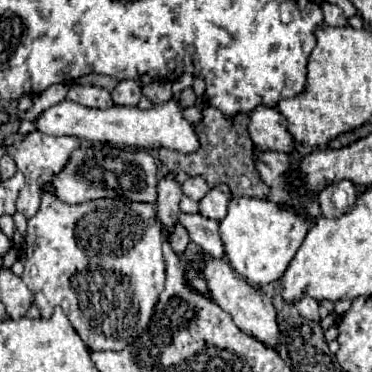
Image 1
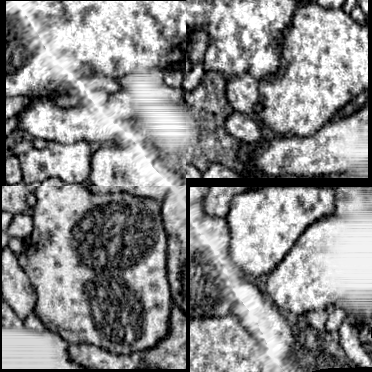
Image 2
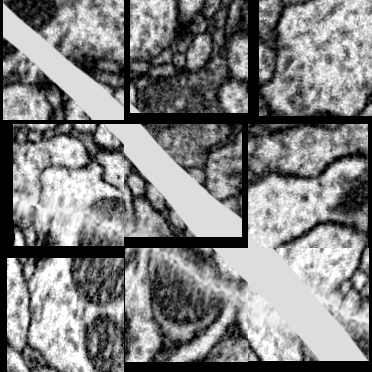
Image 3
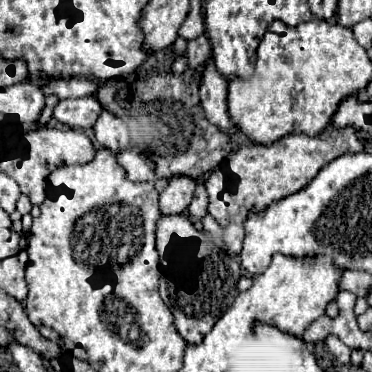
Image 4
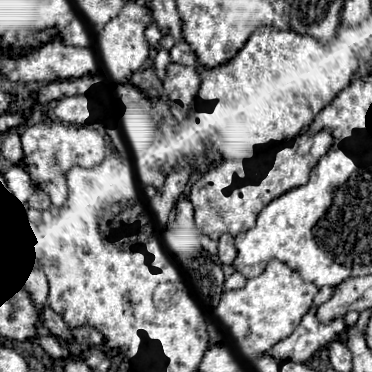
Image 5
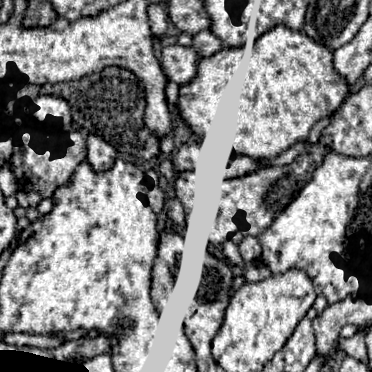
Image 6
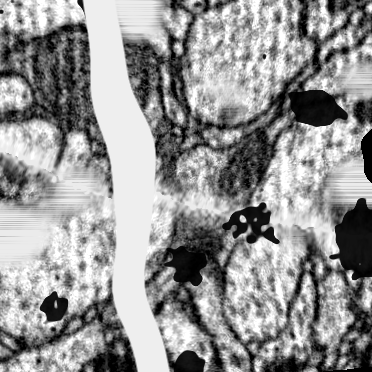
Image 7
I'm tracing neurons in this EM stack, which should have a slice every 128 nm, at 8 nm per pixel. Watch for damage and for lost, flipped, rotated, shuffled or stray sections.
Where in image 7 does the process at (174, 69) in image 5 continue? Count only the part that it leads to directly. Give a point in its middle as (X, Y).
(175, 19)

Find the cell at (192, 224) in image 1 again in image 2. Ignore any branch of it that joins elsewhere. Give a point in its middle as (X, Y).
(216, 229)

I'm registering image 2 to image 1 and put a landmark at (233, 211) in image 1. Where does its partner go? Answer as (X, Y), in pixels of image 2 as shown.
(233, 206)

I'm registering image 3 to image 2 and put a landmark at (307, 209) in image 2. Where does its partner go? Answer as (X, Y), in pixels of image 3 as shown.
(319, 195)

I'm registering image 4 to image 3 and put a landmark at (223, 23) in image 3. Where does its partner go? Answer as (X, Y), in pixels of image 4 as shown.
(214, 41)

